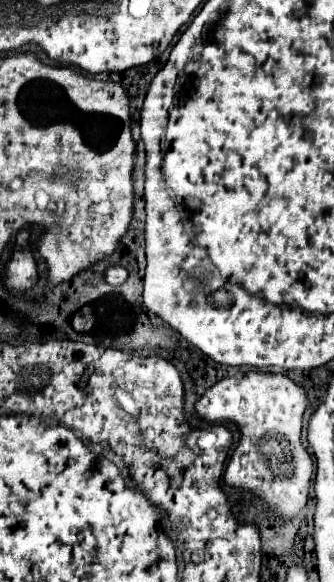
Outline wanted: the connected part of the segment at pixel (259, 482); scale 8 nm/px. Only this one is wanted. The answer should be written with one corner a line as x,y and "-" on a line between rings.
236,373
232,377
226,377
212,385
194,405
196,415
200,415
206,421
232,421
238,425
240,431
240,445
234,449
224,481
228,487
240,489
244,493
250,493
252,497
258,497
270,511
274,511
282,519
294,519
308,503
310,493
310,479
314,473
314,459
308,453
308,449
302,445
302,417
308,407
308,395
302,387
298,387
292,379
284,375
274,373

